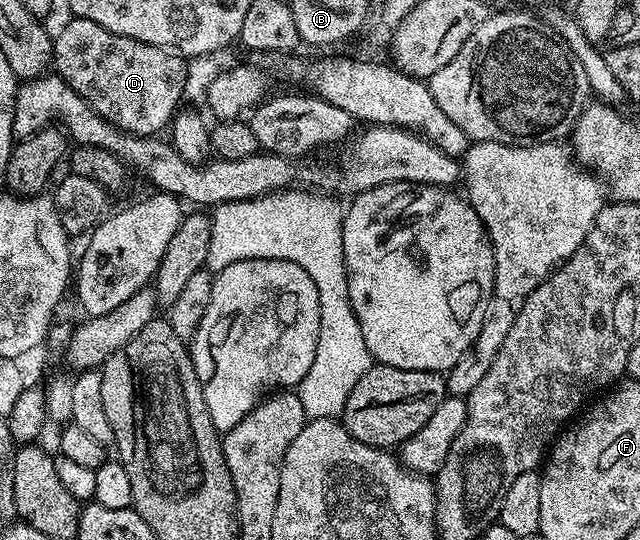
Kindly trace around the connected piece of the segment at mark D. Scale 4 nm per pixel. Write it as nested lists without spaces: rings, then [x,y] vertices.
[[[77,16],[53,37],[53,69],[109,123],[139,137],[159,135],[170,126],[187,85],[188,62],[170,49],[105,31]]]

